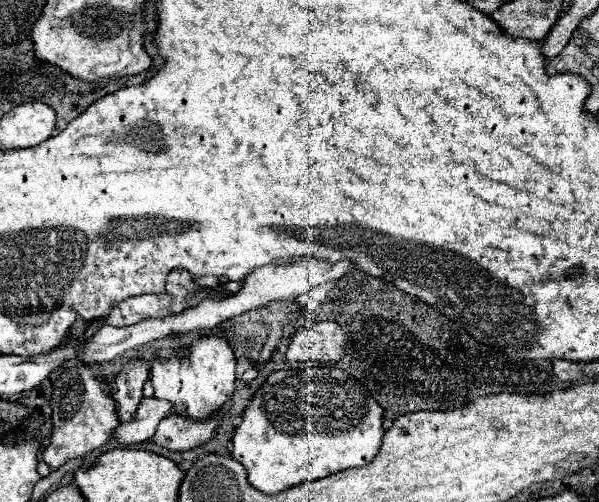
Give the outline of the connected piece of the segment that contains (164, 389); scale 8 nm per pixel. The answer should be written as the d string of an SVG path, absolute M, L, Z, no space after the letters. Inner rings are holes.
M214 334L202 336L190 344L190 358L168 358L162 362L156 360L152 364L150 382L156 390L154 396L168 400L174 414L192 420L208 420L214 418L226 406L226 402L232 400L236 390L236 358L228 340Z

